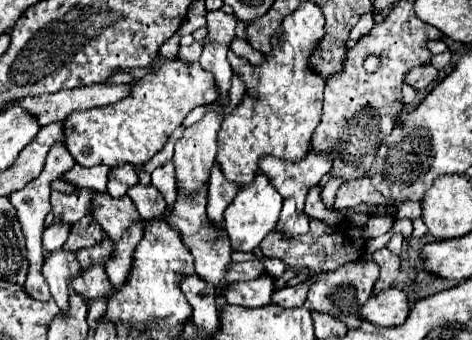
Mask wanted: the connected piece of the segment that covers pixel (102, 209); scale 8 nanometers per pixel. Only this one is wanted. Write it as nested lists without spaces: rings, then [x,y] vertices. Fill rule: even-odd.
[[[97,192],[93,196],[91,204],[93,204],[91,214],[95,216],[95,220],[99,220],[103,230],[113,240],[119,240],[119,236],[123,236],[125,228],[129,228],[135,220],[141,220],[141,216],[139,216],[139,212],[135,212],[135,206],[131,204],[129,196],[111,198],[111,196],[107,196],[107,192]]]

